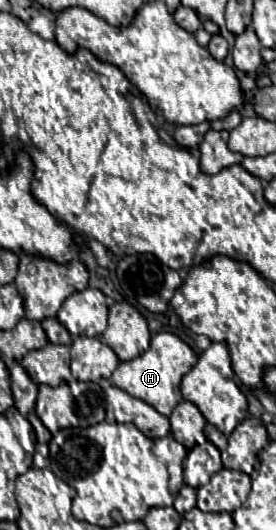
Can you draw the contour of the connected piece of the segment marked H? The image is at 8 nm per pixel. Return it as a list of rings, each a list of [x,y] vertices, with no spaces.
[[[163,331],[163,333],[157,333],[151,337],[149,351],[145,351],[143,355],[135,357],[131,361],[119,363],[119,367],[111,375],[111,381],[119,389],[127,391],[129,395],[155,407],[161,415],[171,415],[173,407],[183,399],[179,383],[181,383],[183,375],[193,369],[195,363],[197,363],[195,351],[185,341],[181,341],[175,333]]]

